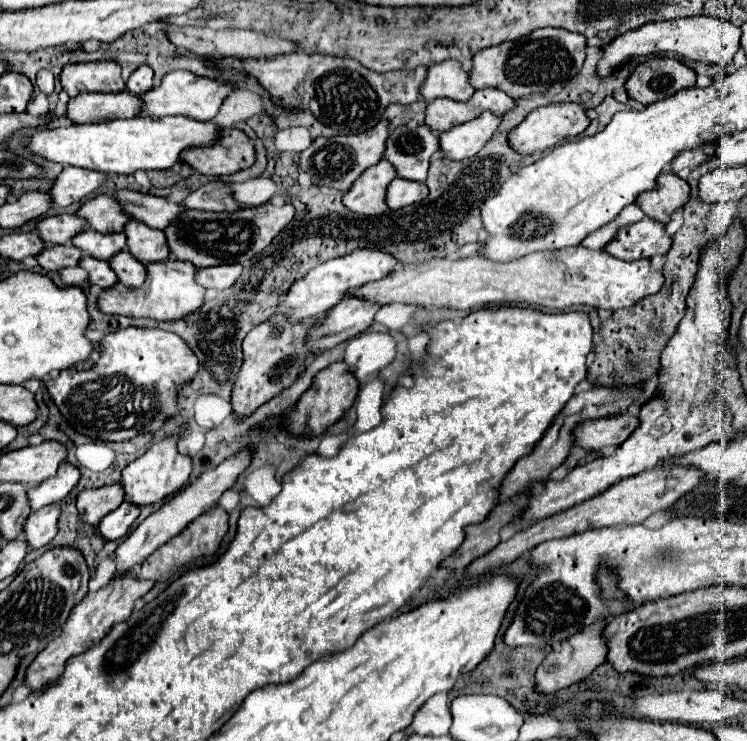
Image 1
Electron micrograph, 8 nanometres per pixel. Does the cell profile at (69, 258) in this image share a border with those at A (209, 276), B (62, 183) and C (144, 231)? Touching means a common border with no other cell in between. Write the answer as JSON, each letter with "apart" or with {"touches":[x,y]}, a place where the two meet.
{"A":"apart","B":"apart","C":"apart"}

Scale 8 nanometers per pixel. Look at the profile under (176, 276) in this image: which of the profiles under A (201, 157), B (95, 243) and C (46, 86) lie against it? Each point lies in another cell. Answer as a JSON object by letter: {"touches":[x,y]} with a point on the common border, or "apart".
{"A":"apart","B":"apart","C":"apart"}

